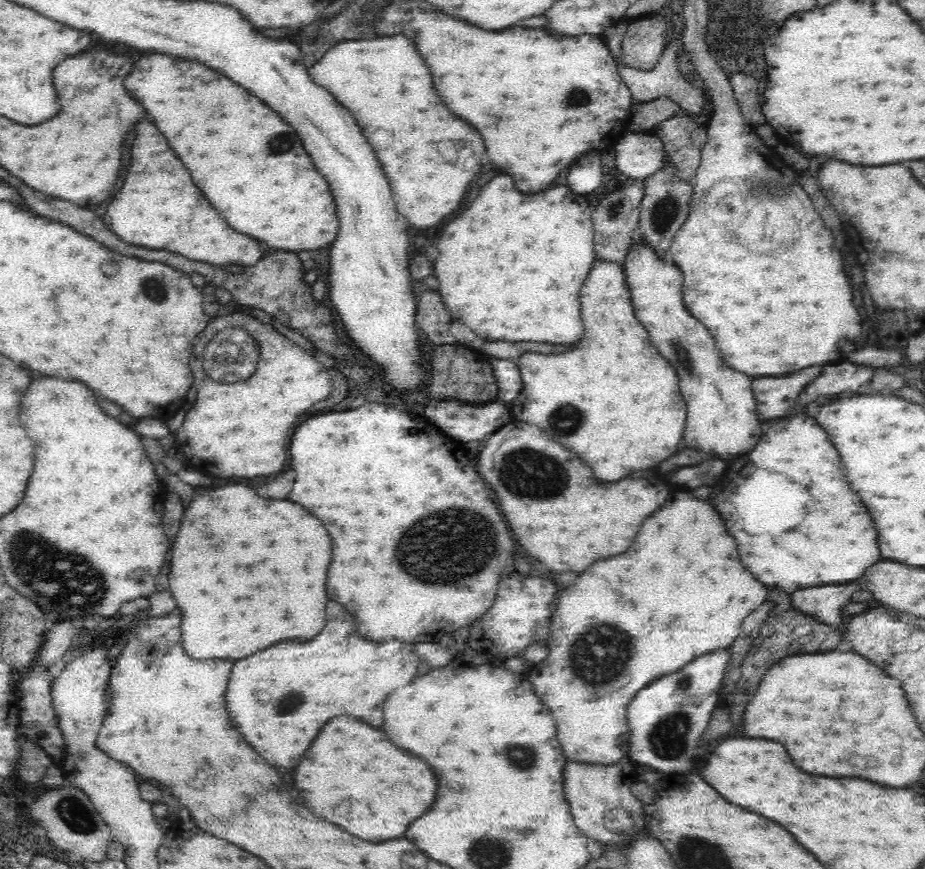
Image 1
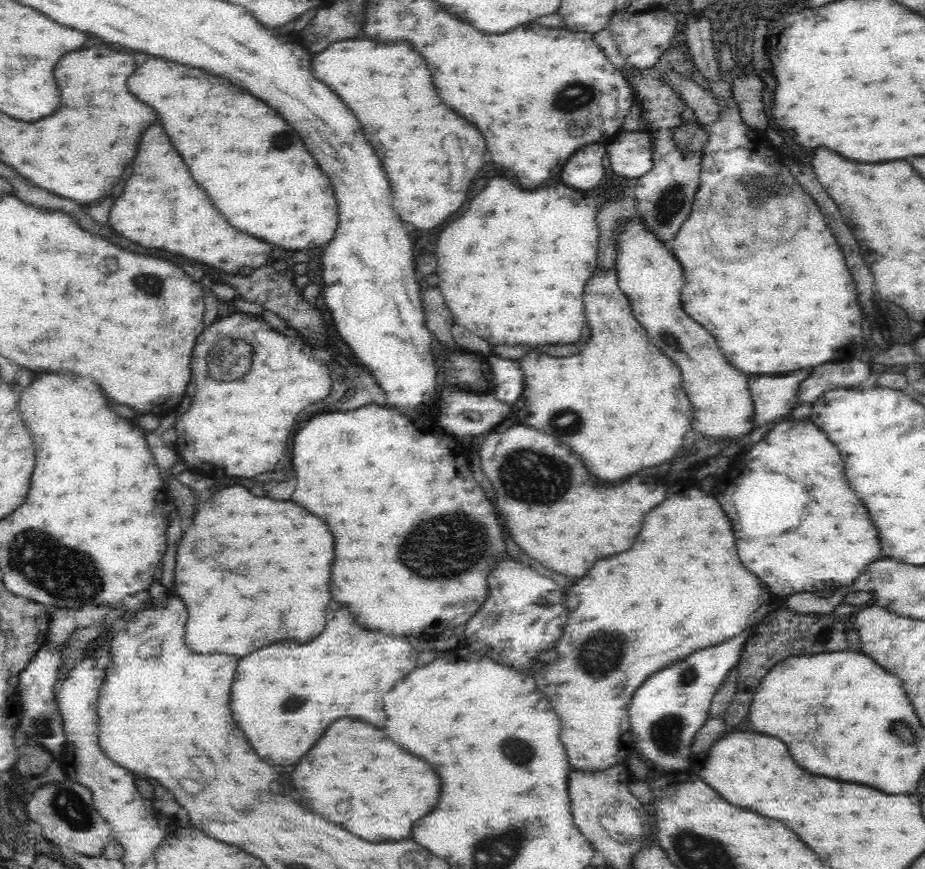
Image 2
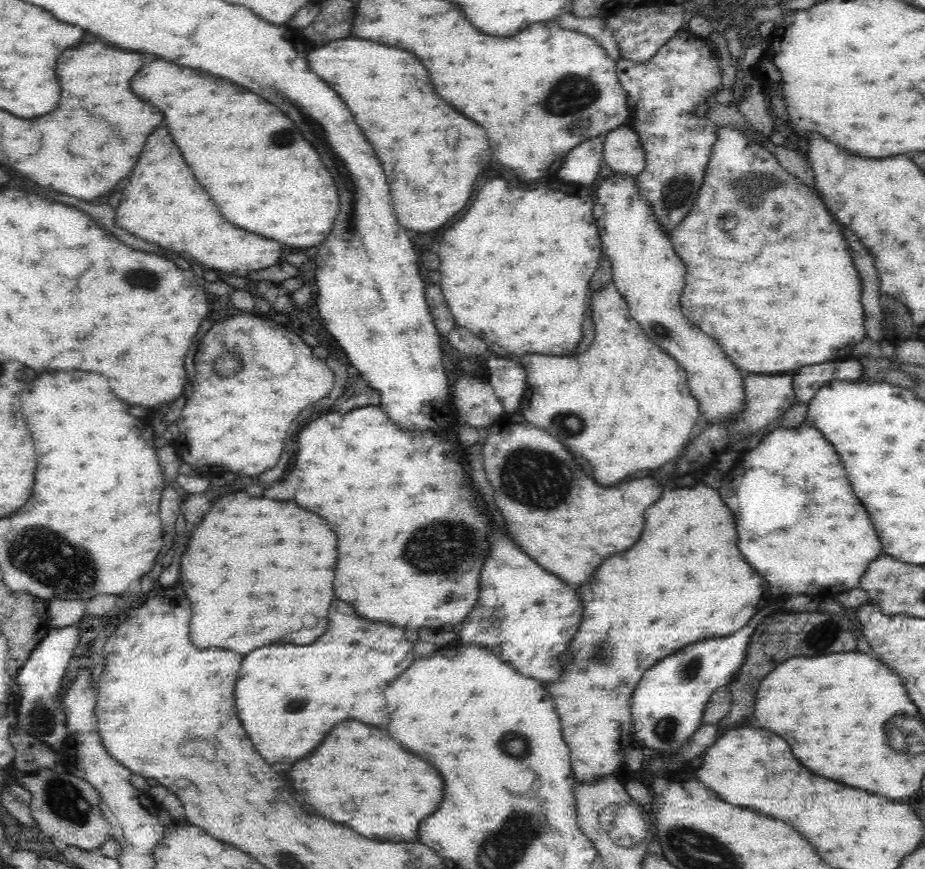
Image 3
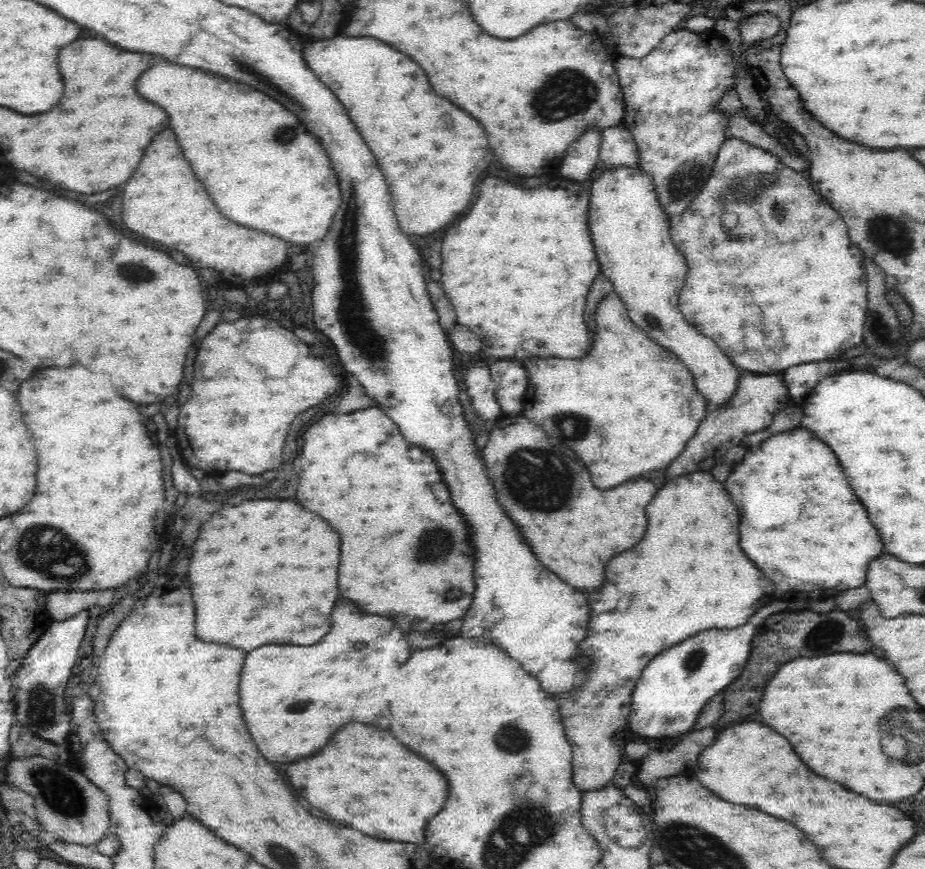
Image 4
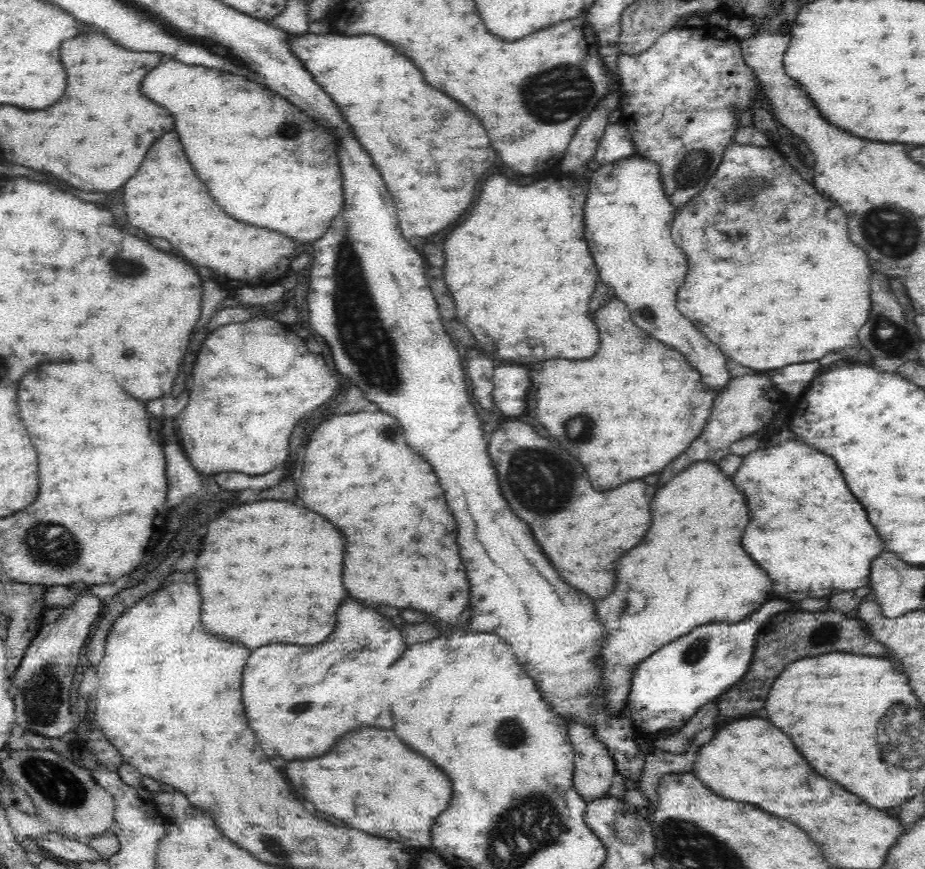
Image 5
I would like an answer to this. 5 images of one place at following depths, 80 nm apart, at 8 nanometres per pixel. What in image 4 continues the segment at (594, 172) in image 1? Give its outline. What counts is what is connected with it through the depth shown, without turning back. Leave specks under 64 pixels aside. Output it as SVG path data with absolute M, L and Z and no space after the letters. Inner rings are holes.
M590 127L578 136L570 146L576 154L570 154L568 150L560 164L560 174L574 182L590 180L590 174L594 172L594 166L598 162L601 140L601 131L596 127Z

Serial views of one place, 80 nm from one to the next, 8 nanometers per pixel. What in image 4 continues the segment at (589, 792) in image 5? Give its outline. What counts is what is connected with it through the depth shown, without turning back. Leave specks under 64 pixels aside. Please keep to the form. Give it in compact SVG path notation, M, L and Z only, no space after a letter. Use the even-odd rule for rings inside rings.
M692 472L690 476L680 476L674 482L666 484L646 508L648 530L640 544L626 550L624 554L612 558L606 566L606 584L602 590L588 594L590 604L590 632L580 644L584 656L592 660L586 666L588 682L570 694L560 694L560 714L563 718L565 734L573 752L573 783L576 788L587 793L603 789L612 782L616 768L622 763L622 750L626 739L632 739L629 730L631 712L631 694L641 673L654 654L666 650L689 639L696 632L710 628L739 628L750 619L768 600L762 600L764 594L770 594L770 580L762 578L762 572L744 556L738 546L738 508L726 496L726 490L716 482L708 472ZM718 548L720 550L714 550ZM720 552L720 554L712 554ZM708 556L720 556L720 562L710 560ZM716 578L758 578L758 580L738 580L738 584L728 584L728 580ZM700 582L700 584L698 584ZM624 594L634 594L634 602L620 612L618 602Z

